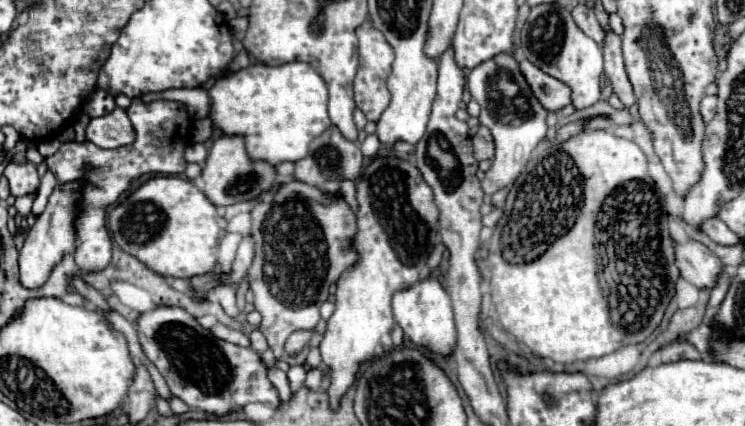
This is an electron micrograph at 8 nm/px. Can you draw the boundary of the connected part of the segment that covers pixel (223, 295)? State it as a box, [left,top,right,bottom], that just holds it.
[216,286,238,316]

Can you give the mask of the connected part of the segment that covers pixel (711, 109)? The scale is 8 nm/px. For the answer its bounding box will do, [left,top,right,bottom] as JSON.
[700,96,716,124]

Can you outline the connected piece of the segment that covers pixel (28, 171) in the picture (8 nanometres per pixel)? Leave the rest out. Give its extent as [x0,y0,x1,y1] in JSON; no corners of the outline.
[4,160,40,196]

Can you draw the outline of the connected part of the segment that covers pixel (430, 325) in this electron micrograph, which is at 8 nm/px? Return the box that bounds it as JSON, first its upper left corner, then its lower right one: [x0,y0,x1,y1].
[392,276,456,356]

